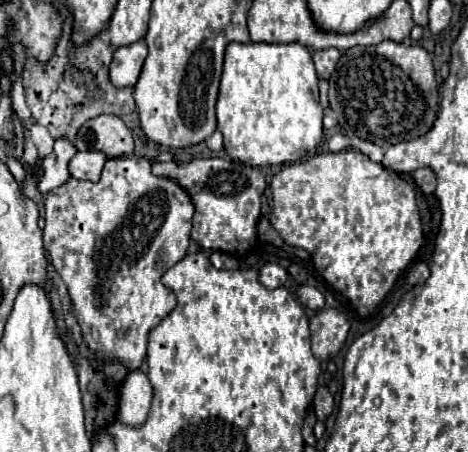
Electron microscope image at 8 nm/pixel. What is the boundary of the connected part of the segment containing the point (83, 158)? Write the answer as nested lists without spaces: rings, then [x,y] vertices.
[[[81,151],[81,153],[75,153],[75,157],[71,159],[69,173],[75,179],[99,181],[105,161],[107,161],[107,155],[103,151]]]

